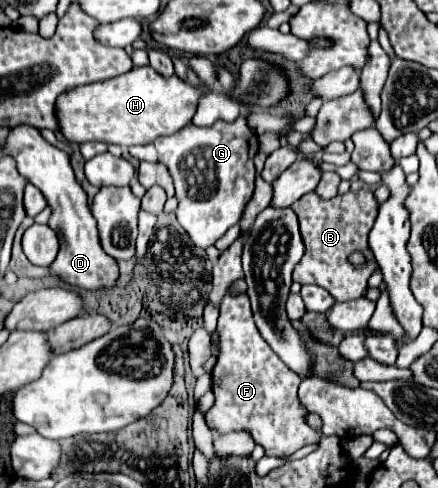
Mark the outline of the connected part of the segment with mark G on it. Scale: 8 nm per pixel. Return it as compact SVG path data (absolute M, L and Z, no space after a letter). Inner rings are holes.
M243 103L239 117L231 123L219 119L211 127L187 125L175 135L155 139L159 163L167 165L175 181L175 195L179 199L179 207L175 211L177 221L201 249L211 247L229 227L237 225L243 217L245 205L253 197L253 157L257 155L257 135L247 123L249 115L251 107Z

